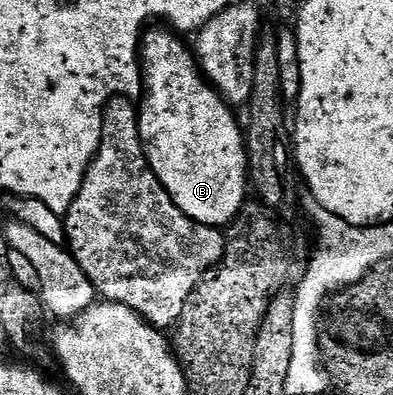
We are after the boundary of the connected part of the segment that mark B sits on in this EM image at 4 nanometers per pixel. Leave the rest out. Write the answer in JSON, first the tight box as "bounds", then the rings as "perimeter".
{"bounds":[138,28,250,228],"perimeter":[[[163,28],[164,30],[143,31],[140,40],[140,68],[142,71],[142,97],[138,102],[138,121],[140,124],[140,140],[144,143],[144,155],[148,158],[150,168],[154,172],[154,176],[158,176],[158,180],[162,184],[162,188],[166,188],[166,192],[174,200],[174,204],[179,210],[190,220],[194,220],[203,226],[215,226],[217,228],[227,227],[236,221],[240,216],[240,211],[246,205],[244,197],[250,194],[250,179],[248,177],[248,150],[244,147],[244,131],[241,123],[236,123],[237,111],[229,106],[226,99],[212,87],[211,82],[200,72],[200,67],[196,61],[195,53],[190,49],[183,37],[177,31],[171,28]]]}

